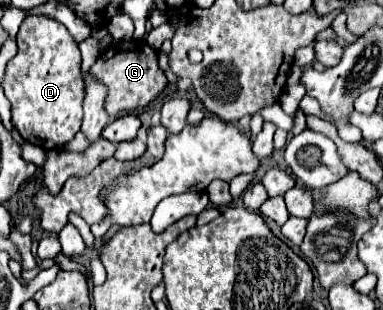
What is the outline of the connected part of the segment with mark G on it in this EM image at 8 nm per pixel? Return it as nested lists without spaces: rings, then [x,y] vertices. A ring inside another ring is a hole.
[[[145,39],[117,41],[117,43],[109,45],[105,49],[105,53],[99,55],[99,59],[89,69],[89,73],[97,81],[103,81],[103,85],[107,85],[105,111],[109,117],[143,109],[167,87],[167,75],[159,67],[159,55]]]

